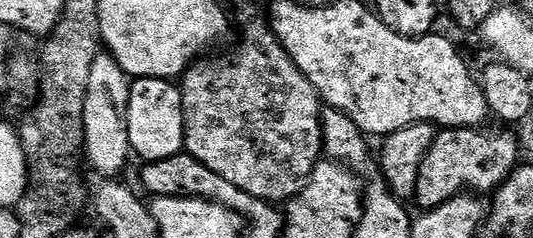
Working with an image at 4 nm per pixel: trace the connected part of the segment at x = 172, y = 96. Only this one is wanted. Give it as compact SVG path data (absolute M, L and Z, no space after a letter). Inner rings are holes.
M138 78L129 89L128 140L130 149L144 161L158 162L182 153L185 143L185 112L180 87L166 78Z

